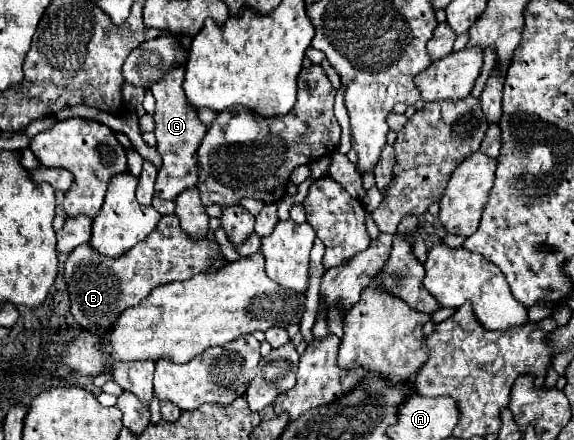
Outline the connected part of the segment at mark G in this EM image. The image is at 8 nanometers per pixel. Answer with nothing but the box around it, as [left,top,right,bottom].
[150,63,206,199]

